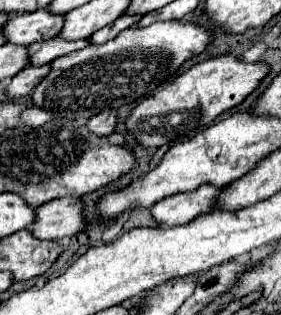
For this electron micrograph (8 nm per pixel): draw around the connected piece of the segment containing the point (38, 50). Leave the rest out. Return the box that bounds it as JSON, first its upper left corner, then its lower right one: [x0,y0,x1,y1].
[28,36,90,66]

